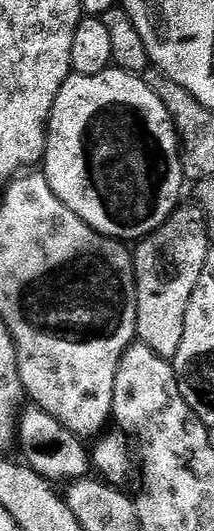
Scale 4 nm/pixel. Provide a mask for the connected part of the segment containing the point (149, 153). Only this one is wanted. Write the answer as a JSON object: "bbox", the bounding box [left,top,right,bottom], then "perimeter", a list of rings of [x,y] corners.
{"bbox":[43,66,187,242],"perimeter":[[[110,66],[103,74],[95,74],[94,76],[73,74],[65,81],[64,86],[59,90],[59,98],[55,98],[53,112],[49,115],[45,133],[43,174],[55,194],[55,198],[59,198],[59,202],[63,202],[63,206],[67,206],[67,210],[79,214],[79,218],[83,218],[83,222],[87,222],[87,226],[91,226],[99,234],[111,236],[122,242],[130,242],[129,240],[140,242],[159,226],[163,226],[163,222],[167,222],[169,215],[182,203],[181,191],[187,187],[181,165],[181,145],[177,142],[177,131],[172,118],[167,114],[167,106],[163,106],[163,102],[159,102],[157,95],[145,85],[145,81],[140,75],[122,72],[116,66]]]}

